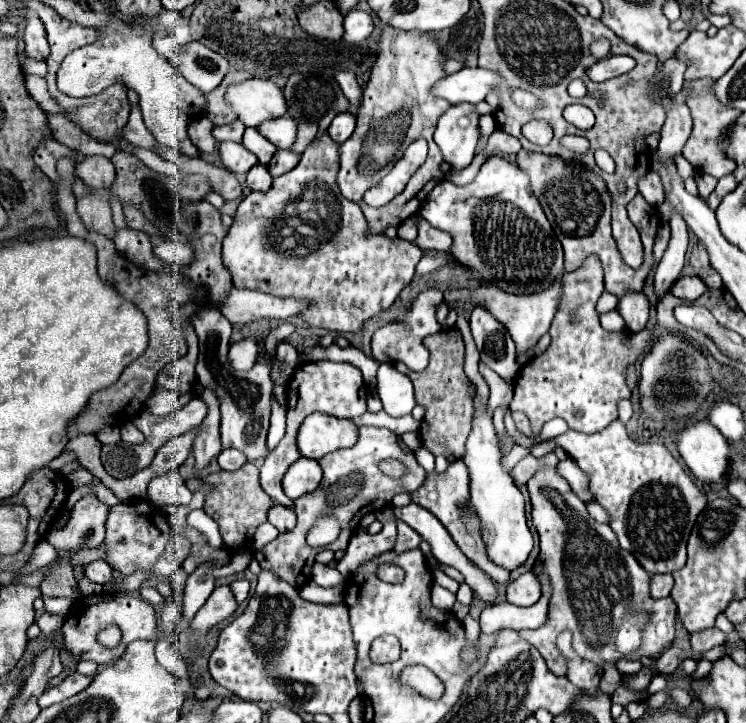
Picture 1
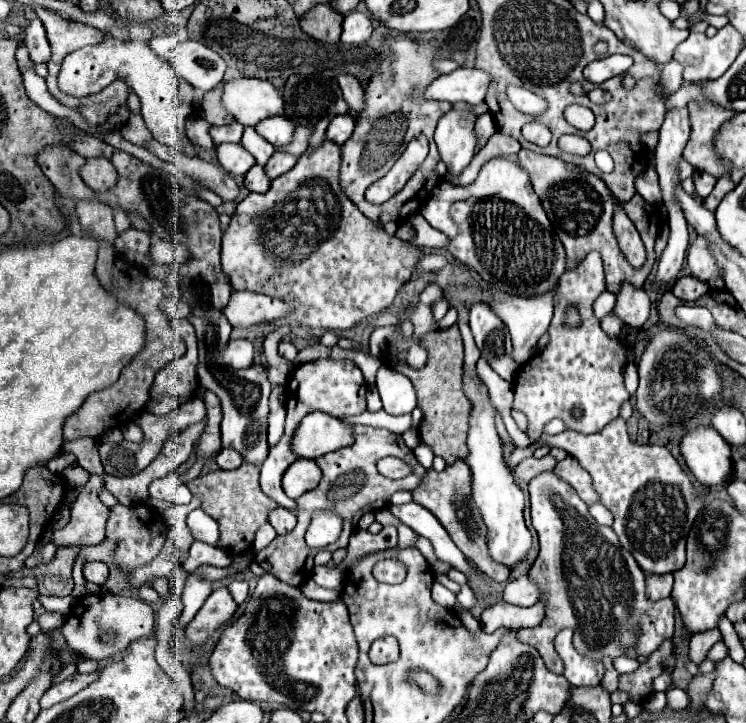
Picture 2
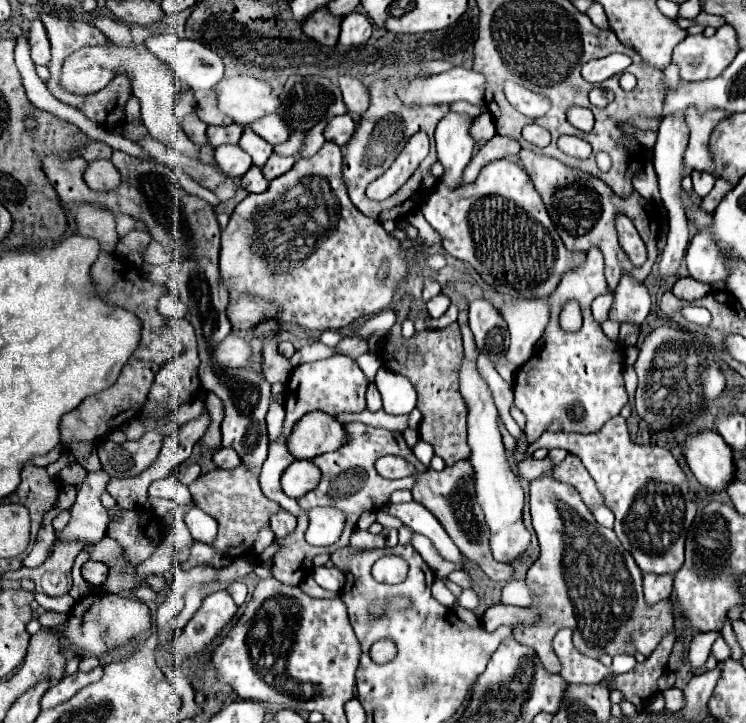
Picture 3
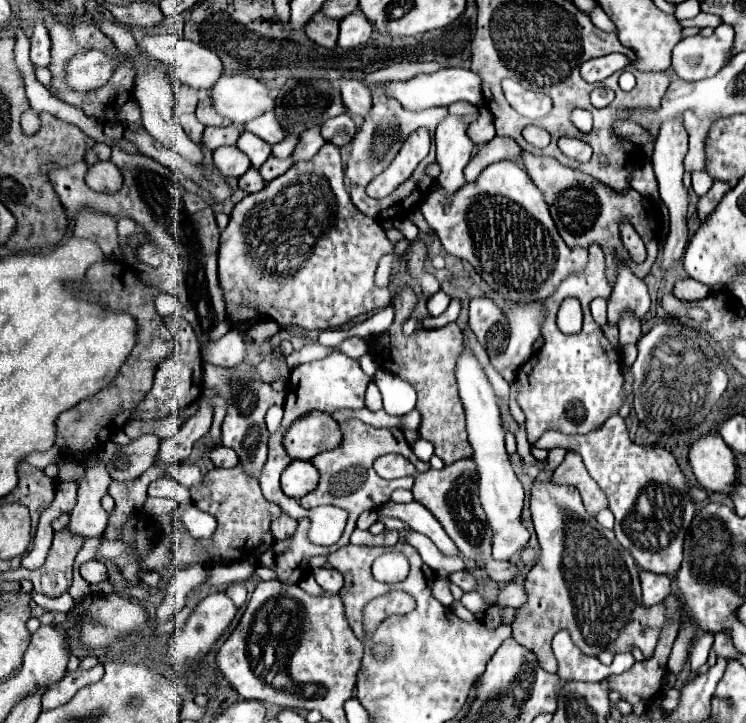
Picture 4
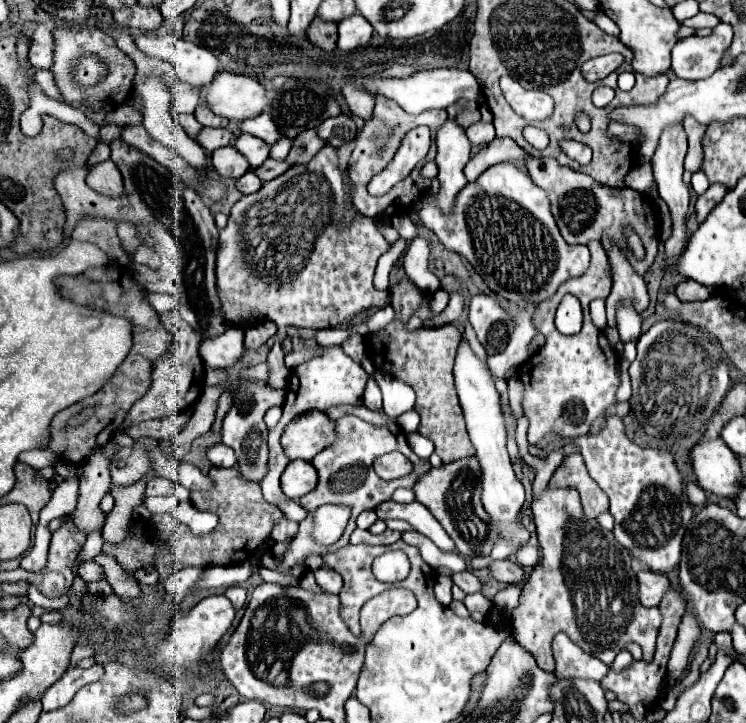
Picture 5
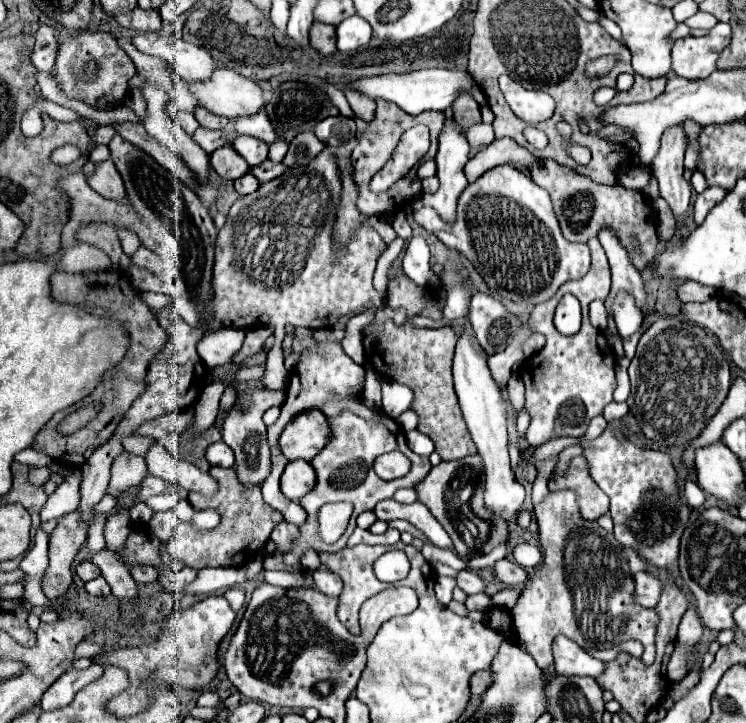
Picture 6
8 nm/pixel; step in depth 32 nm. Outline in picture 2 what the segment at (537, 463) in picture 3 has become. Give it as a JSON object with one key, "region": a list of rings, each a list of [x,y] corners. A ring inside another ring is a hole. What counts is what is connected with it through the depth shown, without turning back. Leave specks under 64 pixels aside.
{"region":[[[547,454],[543,458],[526,458],[522,460],[516,468],[514,468],[514,476],[518,480],[524,480],[524,482],[530,482],[534,476],[538,476],[538,472],[544,472],[544,470],[552,470],[556,465],[556,460],[550,454]]]}

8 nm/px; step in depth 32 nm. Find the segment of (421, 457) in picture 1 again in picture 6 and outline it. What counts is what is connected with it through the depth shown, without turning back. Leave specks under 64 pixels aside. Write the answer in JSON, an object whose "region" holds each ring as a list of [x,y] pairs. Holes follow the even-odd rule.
{"region":[[[410,430],[410,432],[406,432],[406,442],[408,442],[408,446],[410,446],[412,452],[422,454],[422,456],[430,456],[432,450],[434,450],[432,440],[426,438],[420,430]]]}

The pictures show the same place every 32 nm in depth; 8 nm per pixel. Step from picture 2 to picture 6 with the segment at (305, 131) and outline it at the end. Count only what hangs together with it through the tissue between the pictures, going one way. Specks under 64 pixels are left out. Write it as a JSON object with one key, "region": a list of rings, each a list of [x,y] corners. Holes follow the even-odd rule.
{"region":[[[274,140],[274,142],[270,144],[268,160],[272,160],[272,162],[282,162],[282,158],[284,158],[286,152],[288,152],[288,144],[282,142],[282,140]]]}

